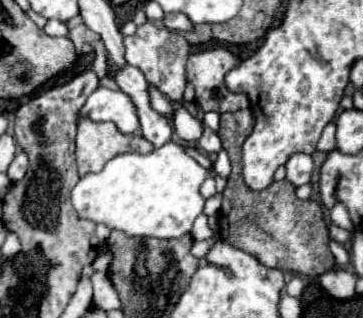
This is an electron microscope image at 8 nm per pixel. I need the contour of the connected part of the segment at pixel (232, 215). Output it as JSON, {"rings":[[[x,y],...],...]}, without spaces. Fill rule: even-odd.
{"rings":[[[242,109],[236,113],[222,113],[220,115],[220,129],[218,129],[218,137],[222,141],[222,147],[228,151],[230,163],[232,163],[232,173],[228,175],[228,183],[226,189],[222,191],[224,201],[222,201],[222,211],[220,211],[220,237],[230,243],[232,247],[246,251],[250,255],[254,255],[262,265],[266,267],[276,267],[282,271],[296,271],[302,275],[320,275],[322,269],[330,269],[332,267],[332,255],[328,253],[328,227],[324,221],[324,213],[322,207],[316,201],[302,201],[296,197],[296,187],[290,185],[290,181],[278,181],[272,183],[270,187],[262,189],[262,191],[252,191],[250,187],[246,187],[246,183],[242,181],[242,161],[238,159],[238,145],[244,143],[244,139],[248,137],[248,133],[254,129],[254,117],[250,109]]]}

